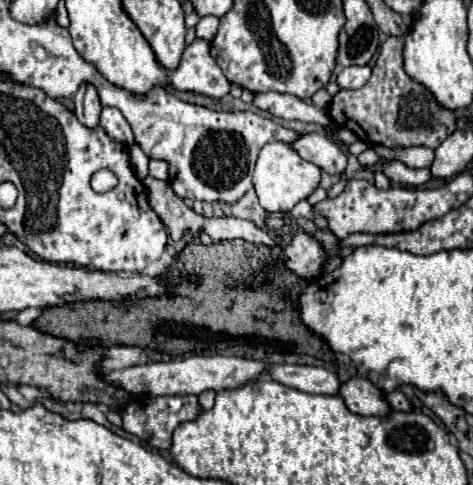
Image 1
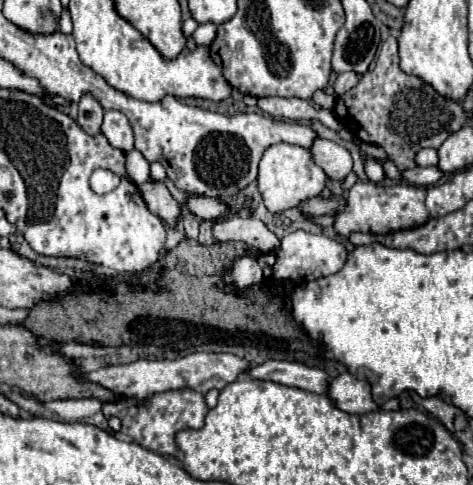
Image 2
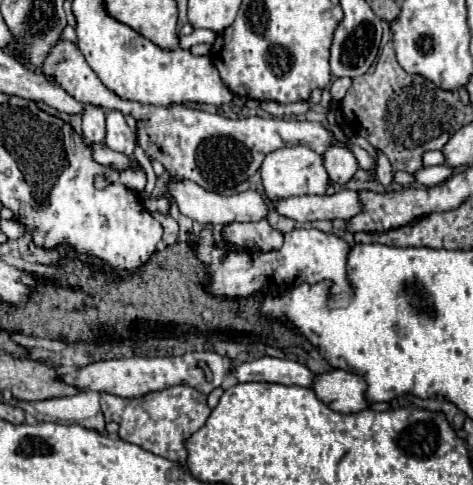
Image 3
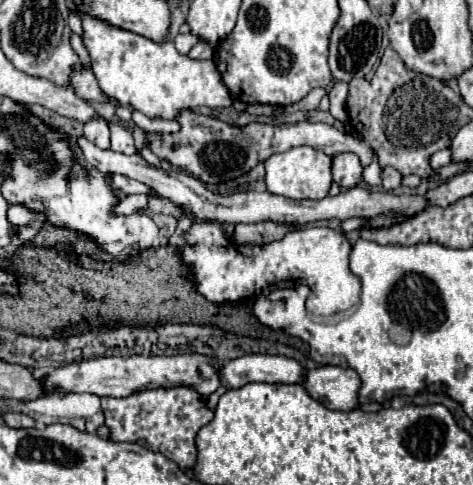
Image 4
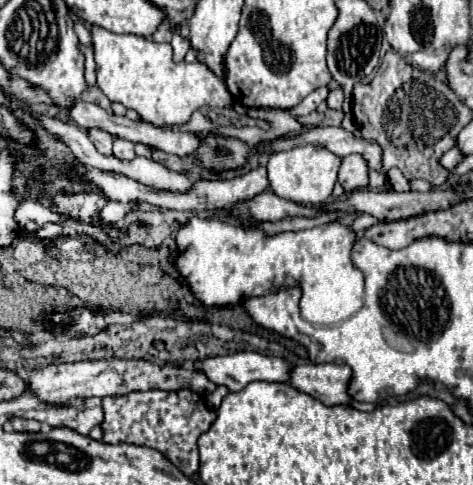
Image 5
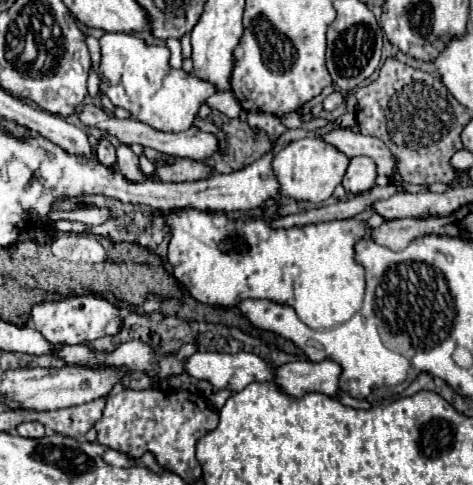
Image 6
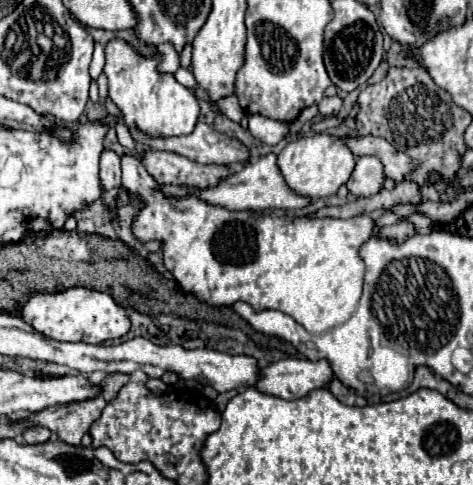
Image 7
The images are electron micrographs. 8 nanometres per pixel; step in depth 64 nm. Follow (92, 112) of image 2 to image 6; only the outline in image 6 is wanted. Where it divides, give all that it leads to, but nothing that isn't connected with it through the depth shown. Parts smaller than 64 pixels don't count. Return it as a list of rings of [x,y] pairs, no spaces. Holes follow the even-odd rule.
[[[100,140],[96,152],[98,152],[98,160],[100,160],[100,164],[106,166],[108,170],[114,170],[114,172],[116,172],[116,148],[114,148],[110,142]]]

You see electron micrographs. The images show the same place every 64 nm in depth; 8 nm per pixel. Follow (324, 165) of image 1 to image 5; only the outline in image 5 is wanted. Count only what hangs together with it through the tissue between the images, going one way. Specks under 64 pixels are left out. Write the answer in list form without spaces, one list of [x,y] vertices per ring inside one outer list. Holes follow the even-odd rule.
[[[358,154],[346,156],[346,158],[342,158],[338,182],[342,184],[342,188],[346,192],[366,188],[368,186],[368,170],[370,170],[368,162],[362,156],[358,156]]]

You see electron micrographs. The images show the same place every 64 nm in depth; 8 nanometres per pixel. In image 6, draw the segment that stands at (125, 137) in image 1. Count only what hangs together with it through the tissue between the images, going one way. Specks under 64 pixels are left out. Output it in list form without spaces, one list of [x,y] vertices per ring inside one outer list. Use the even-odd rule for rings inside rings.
[[[122,144],[120,148],[116,148],[116,156],[118,156],[118,172],[132,184],[136,182],[146,182],[148,178],[144,176],[144,172],[140,170],[140,162],[138,156],[130,150],[130,146]]]

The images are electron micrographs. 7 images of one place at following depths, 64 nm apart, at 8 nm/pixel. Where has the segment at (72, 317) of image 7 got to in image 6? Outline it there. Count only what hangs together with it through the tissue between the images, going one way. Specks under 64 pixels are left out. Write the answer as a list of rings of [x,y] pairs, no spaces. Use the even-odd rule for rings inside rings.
[[[92,292],[80,294],[80,296],[66,296],[62,300],[44,300],[32,306],[28,324],[42,332],[46,340],[52,340],[56,344],[82,344],[82,342],[94,342],[104,336],[114,336],[122,330],[122,320],[118,316],[118,308],[108,302],[102,296],[96,296]]]

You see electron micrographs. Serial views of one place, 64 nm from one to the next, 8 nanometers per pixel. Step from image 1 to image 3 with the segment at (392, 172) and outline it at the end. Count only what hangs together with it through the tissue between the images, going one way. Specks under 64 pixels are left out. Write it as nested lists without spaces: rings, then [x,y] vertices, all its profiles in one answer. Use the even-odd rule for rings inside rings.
[[[446,164],[442,166],[430,166],[430,168],[424,168],[420,172],[416,172],[416,182],[424,184],[424,186],[436,186],[436,184],[442,184],[446,178],[450,178],[454,174],[454,170]]]

